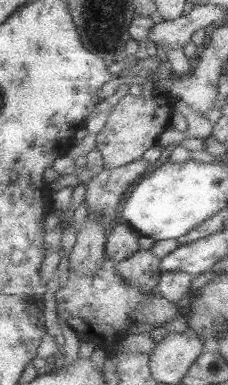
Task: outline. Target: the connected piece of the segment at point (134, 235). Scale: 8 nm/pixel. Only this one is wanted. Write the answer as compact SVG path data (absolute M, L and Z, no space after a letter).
M129 223L121 224L112 230L108 239L108 255L118 263L138 254L149 244L143 235Z

